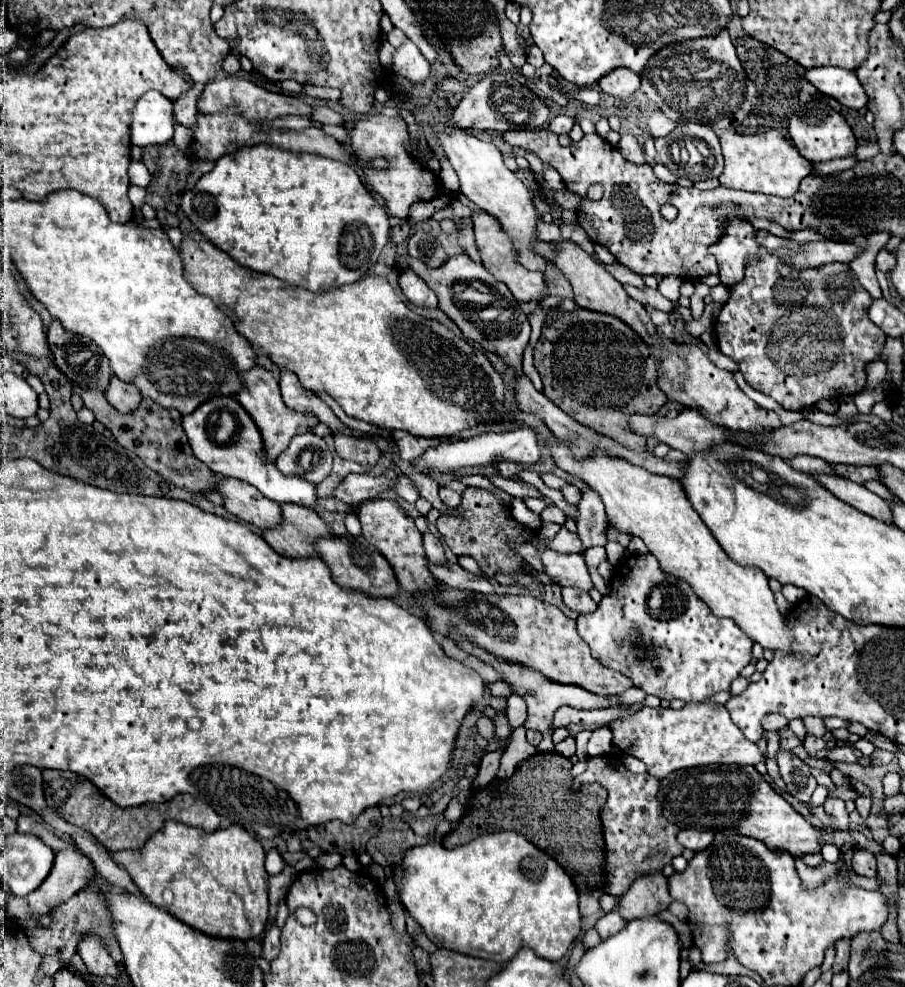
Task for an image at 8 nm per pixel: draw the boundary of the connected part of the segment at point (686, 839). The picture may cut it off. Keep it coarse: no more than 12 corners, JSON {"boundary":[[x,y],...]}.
{"boundary":[[683,829],[677,841],[691,851],[703,851],[713,833]]}

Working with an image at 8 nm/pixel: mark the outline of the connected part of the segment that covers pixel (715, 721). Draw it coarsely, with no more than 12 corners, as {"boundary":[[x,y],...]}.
{"boundary":[[715,703],[641,707],[613,745],[663,779],[765,753]]}

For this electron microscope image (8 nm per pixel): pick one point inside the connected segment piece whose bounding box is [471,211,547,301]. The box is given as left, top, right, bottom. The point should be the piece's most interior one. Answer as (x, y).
(494, 246)

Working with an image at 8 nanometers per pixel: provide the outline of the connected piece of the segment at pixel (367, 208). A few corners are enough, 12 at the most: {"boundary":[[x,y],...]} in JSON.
{"boundary":[[265,143],[183,195],[243,267],[313,293],[391,231],[351,165]]}

